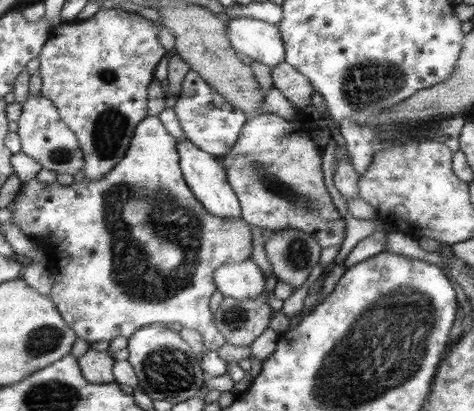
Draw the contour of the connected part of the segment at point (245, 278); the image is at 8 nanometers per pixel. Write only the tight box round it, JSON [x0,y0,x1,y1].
[214,259,266,300]

